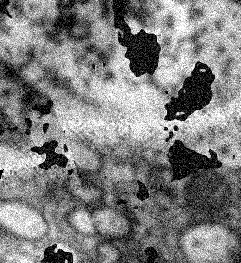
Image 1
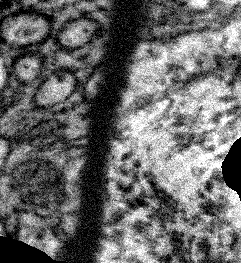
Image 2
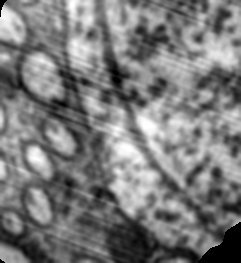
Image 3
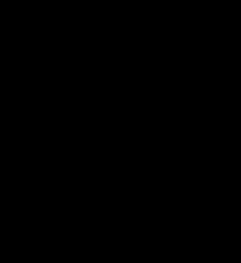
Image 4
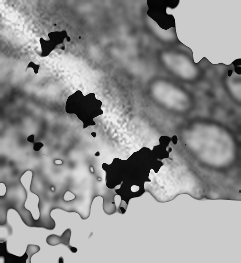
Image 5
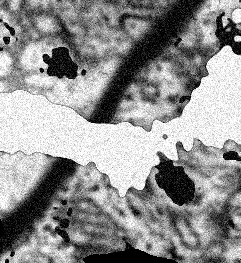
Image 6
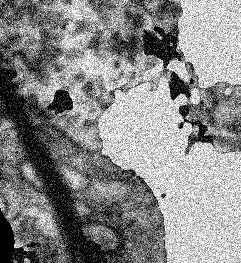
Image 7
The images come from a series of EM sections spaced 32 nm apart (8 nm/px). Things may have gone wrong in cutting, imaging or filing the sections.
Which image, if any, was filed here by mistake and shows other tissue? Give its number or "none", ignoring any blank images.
6

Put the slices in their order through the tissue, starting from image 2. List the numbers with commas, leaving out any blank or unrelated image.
2, 3, 5, 7, 1

